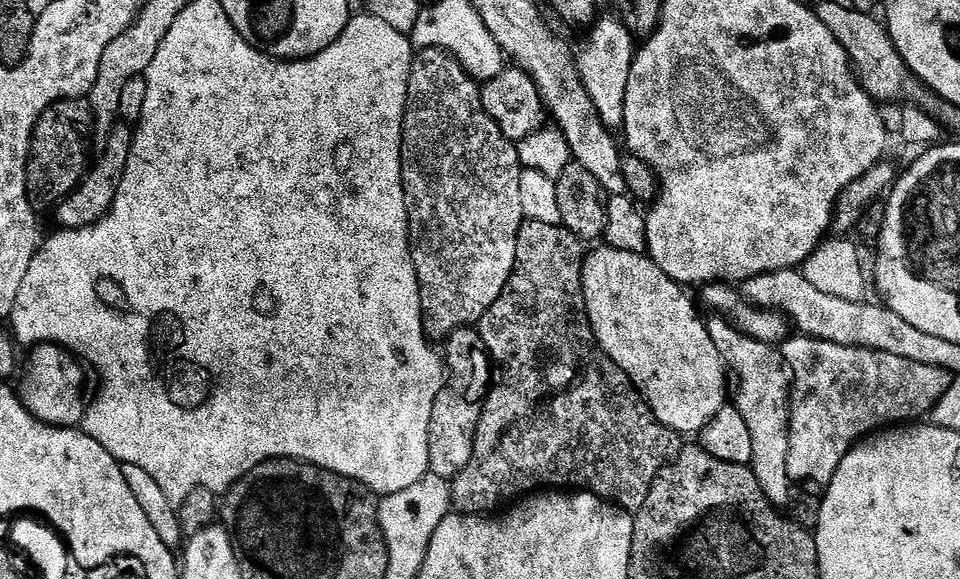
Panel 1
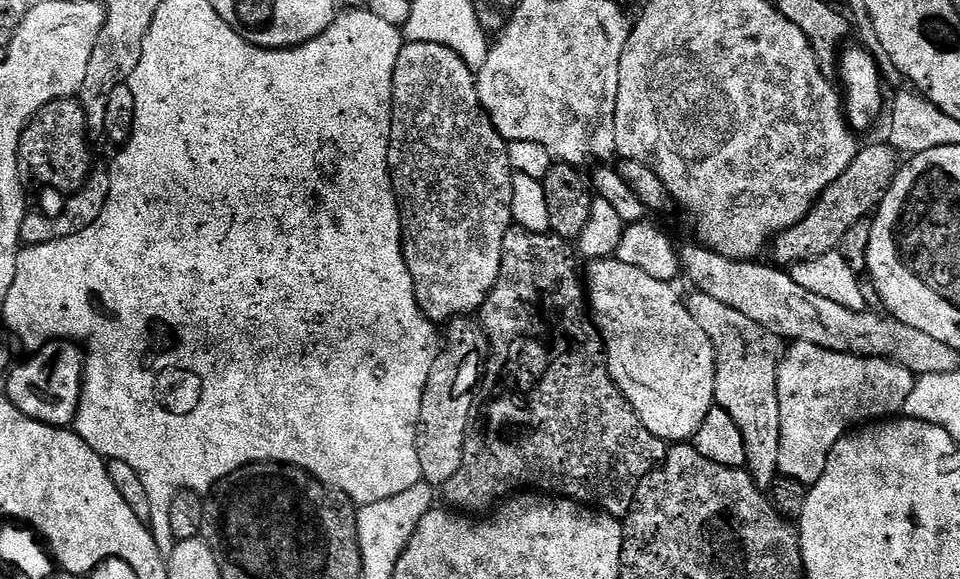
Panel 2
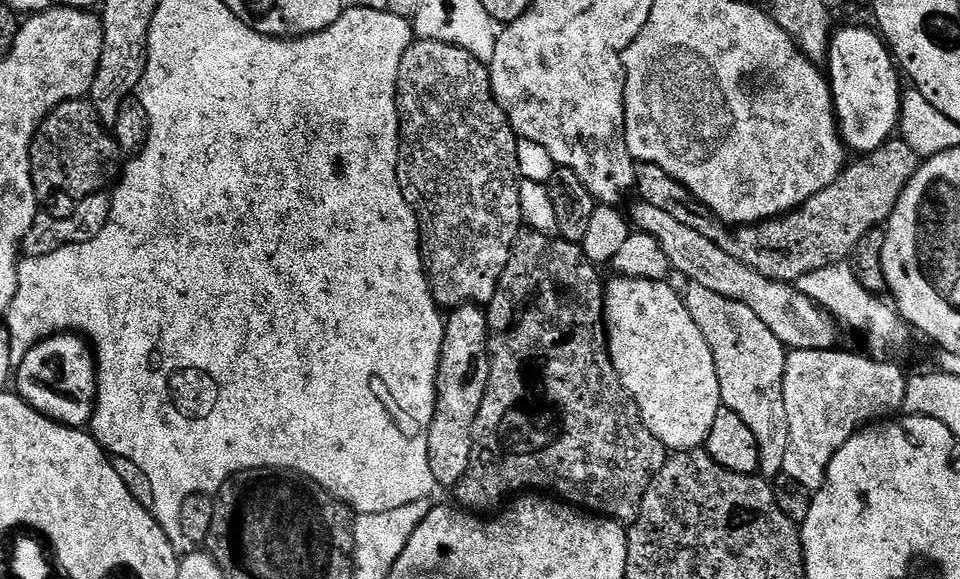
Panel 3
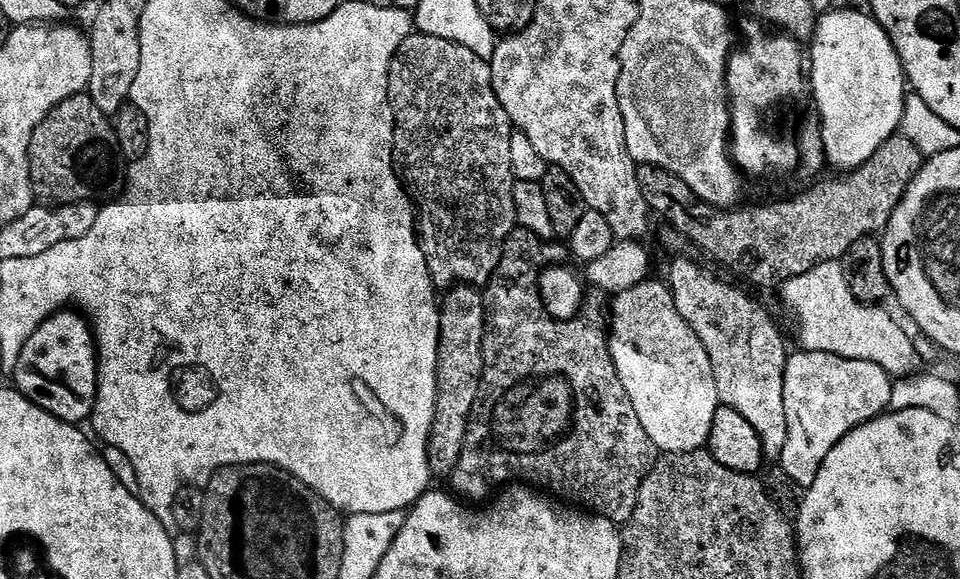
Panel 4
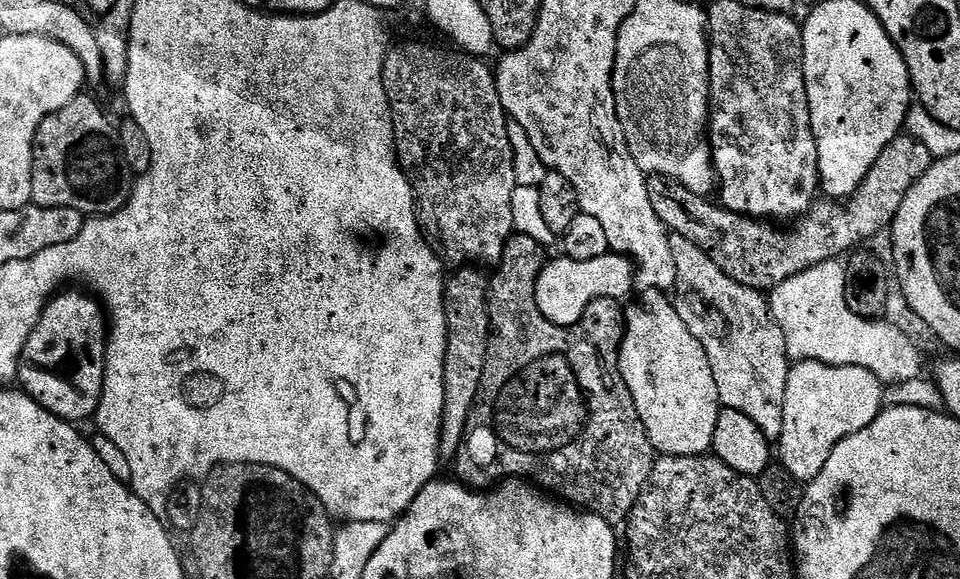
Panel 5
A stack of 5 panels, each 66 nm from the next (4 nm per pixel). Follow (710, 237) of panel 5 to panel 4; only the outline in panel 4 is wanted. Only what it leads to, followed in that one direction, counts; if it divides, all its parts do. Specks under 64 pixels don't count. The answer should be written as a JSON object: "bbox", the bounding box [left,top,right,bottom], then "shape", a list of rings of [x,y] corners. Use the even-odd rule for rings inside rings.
{"bbox":[636,134,926,288],"shape":[[[902,134],[891,136],[884,145],[872,155],[860,168],[854,168],[847,174],[837,175],[837,180],[828,180],[825,184],[816,184],[805,190],[793,200],[780,200],[777,204],[764,204],[761,208],[716,208],[707,204],[682,178],[678,178],[665,168],[653,164],[641,164],[636,169],[638,190],[653,213],[661,216],[663,223],[683,237],[688,244],[701,248],[712,260],[717,260],[724,268],[729,268],[736,276],[757,284],[760,288],[783,286],[790,278],[806,274],[815,264],[825,264],[828,260],[840,260],[850,250],[854,242],[864,236],[883,233],[888,227],[894,210],[900,205],[910,182],[924,167],[926,158]]]}

